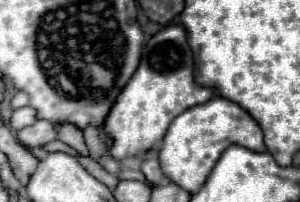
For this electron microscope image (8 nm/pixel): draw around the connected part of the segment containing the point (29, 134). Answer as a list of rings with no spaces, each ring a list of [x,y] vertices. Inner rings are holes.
[[[36,121],[34,125],[30,127],[24,127],[18,131],[18,141],[28,147],[28,149],[34,149],[34,147],[44,147],[46,143],[54,141],[56,133],[54,133],[54,125],[48,123],[48,121]]]

